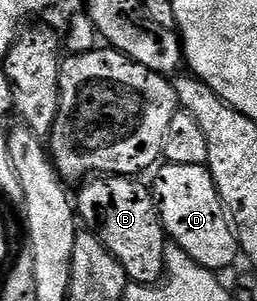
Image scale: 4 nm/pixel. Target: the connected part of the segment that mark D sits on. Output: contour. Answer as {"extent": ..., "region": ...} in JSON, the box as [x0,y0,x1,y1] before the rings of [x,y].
{"extent":[151,162,239,273],"region":[[[170,162],[164,166],[156,168],[157,180],[151,183],[151,190],[157,200],[157,211],[161,214],[166,236],[201,267],[222,273],[236,261],[237,255],[239,259],[239,244],[212,173],[208,166],[175,165]]]}

